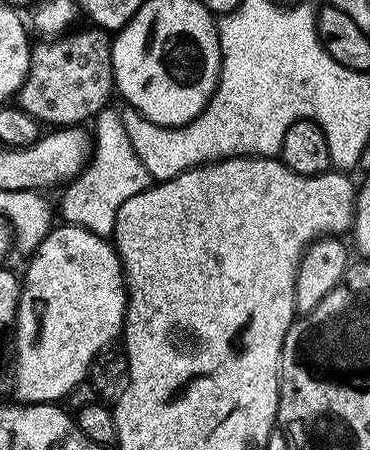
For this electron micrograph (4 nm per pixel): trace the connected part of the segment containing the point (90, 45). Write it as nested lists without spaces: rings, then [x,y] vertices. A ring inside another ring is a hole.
[[[87,28],[77,34],[65,33],[63,36],[44,40],[32,51],[32,63],[26,80],[18,95],[18,106],[37,123],[48,125],[48,128],[76,128],[87,120],[95,119],[101,110],[109,105],[108,97],[113,97],[112,80],[112,38],[99,28]]]

